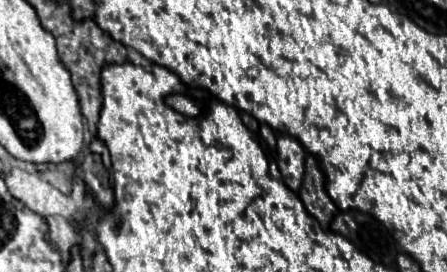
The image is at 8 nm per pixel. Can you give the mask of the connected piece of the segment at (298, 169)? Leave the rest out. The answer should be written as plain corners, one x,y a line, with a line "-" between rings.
281,135
277,143
277,165
289,189
297,191
301,187
301,179
305,173
305,149
303,145
291,137

